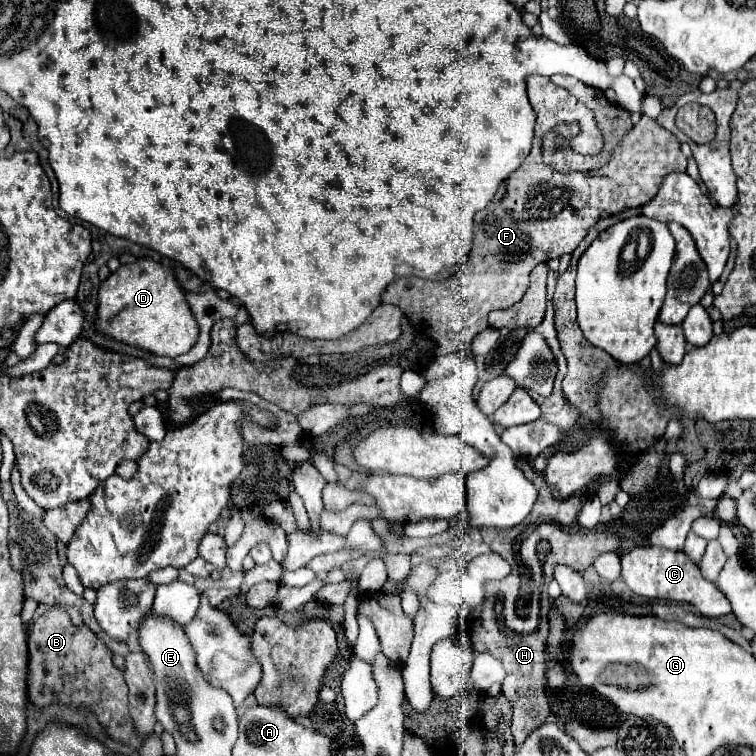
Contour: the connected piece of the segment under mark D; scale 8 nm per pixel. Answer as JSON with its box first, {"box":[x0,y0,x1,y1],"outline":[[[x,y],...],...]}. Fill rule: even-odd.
{"box":[93,259,197,357],"outline":[[[151,259],[121,265],[99,285],[97,297],[99,307],[93,323],[105,337],[163,357],[183,355],[197,341],[197,321],[185,303],[185,293],[179,287],[171,267]]]}

